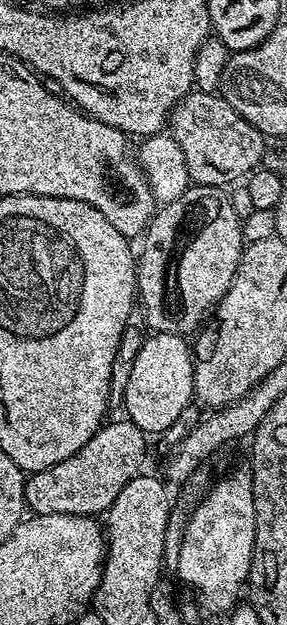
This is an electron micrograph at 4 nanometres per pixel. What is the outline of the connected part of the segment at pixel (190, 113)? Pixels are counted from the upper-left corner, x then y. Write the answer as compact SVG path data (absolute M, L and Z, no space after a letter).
M194 89L185 95L170 113L168 131L176 145L184 149L191 184L200 187L221 188L222 183L245 180L261 164L258 162L266 151L262 132L244 121L221 94L212 91Z

